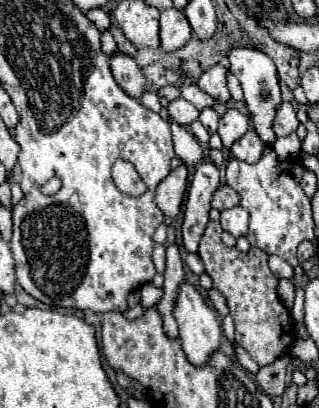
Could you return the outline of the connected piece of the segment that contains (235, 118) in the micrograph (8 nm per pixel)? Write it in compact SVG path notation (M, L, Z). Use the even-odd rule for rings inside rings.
M228 110L218 124L218 134L222 138L222 144L226 150L230 150L230 146L240 140L244 134L248 132L248 118L244 114L240 114L238 110Z

